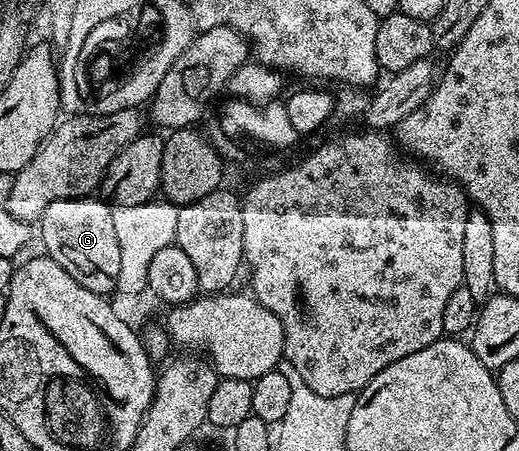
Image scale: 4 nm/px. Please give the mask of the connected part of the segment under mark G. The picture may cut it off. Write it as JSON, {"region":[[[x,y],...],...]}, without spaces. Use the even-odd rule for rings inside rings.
{"region":[[[93,196],[73,197],[52,203],[40,219],[42,225],[42,241],[46,244],[45,252],[60,267],[64,267],[88,291],[110,295],[118,289],[120,279],[120,239],[116,239],[116,223],[114,222],[114,209],[105,200],[97,199]]]}

